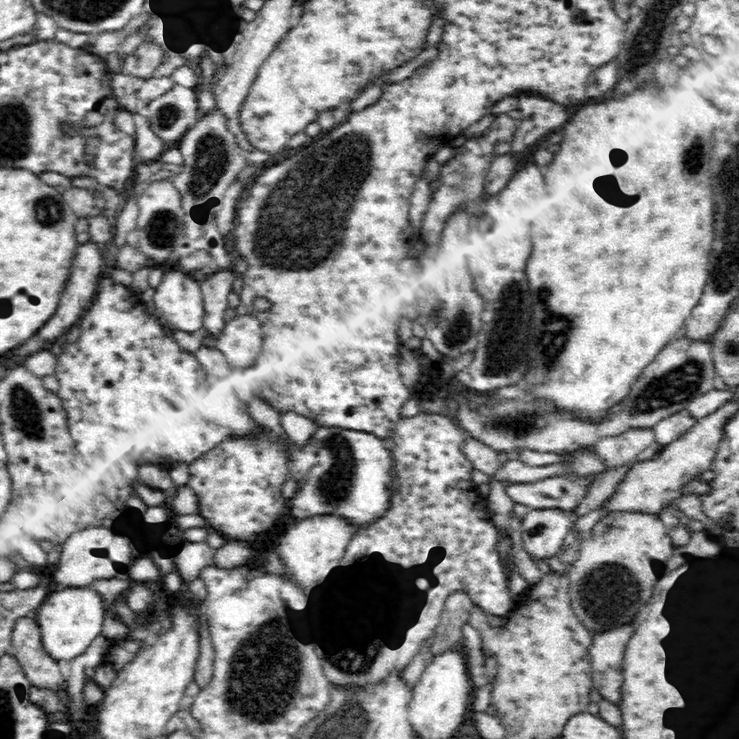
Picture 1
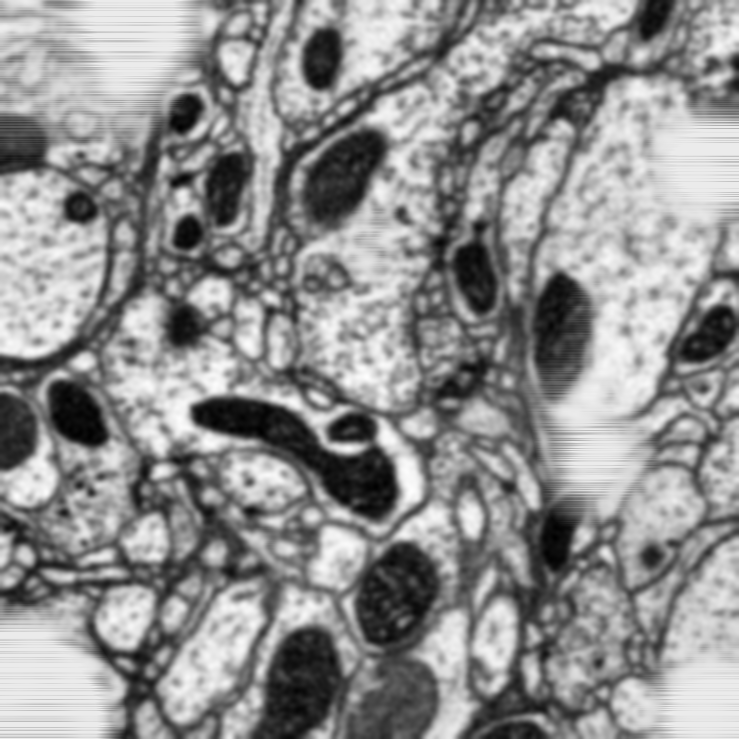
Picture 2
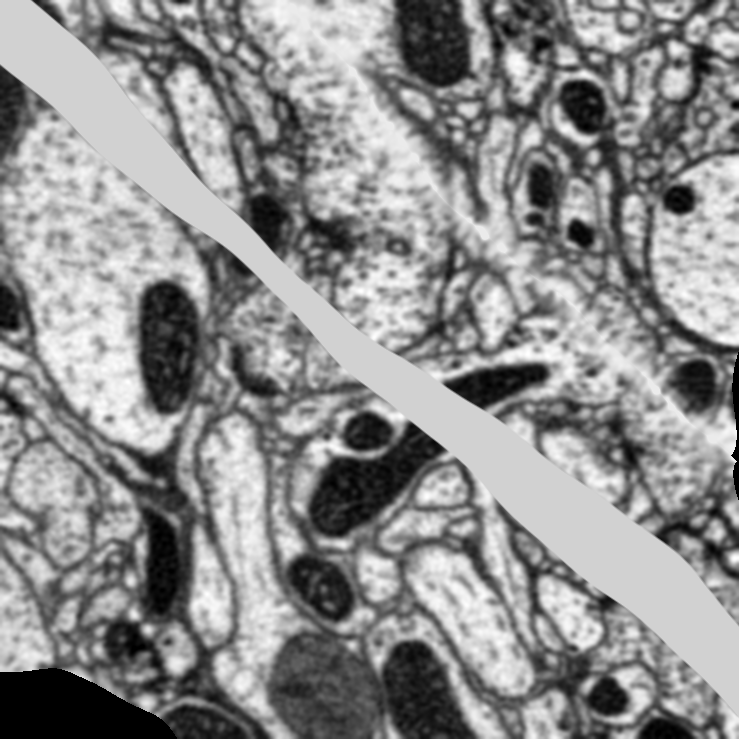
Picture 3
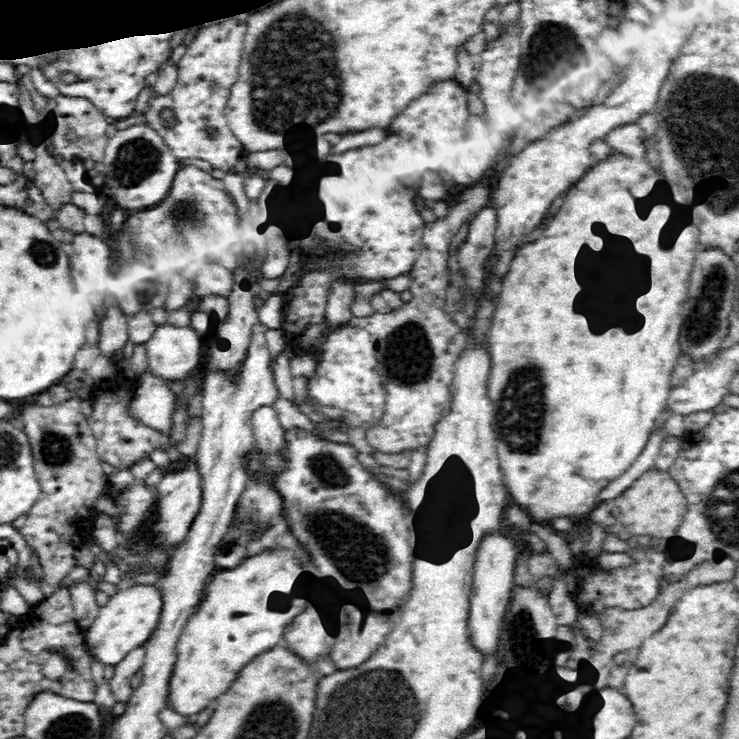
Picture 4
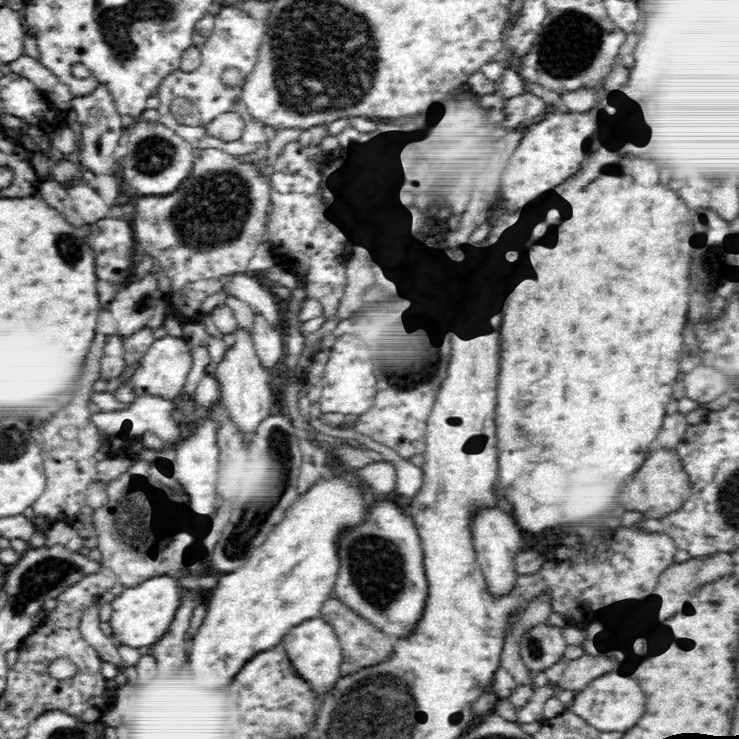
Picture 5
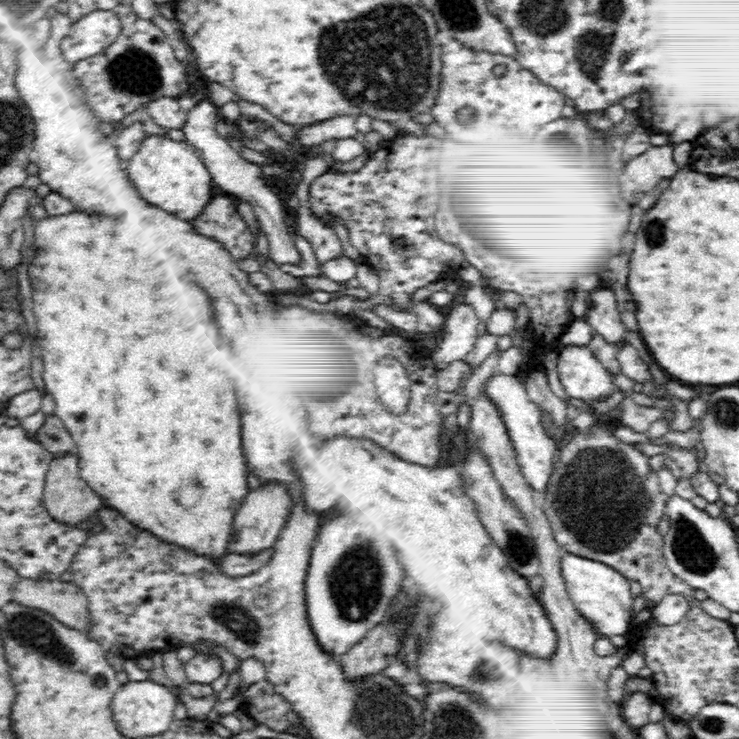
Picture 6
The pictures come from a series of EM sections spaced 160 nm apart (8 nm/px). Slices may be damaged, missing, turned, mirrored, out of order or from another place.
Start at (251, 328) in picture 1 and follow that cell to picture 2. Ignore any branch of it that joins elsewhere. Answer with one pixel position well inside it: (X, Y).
(281, 336)

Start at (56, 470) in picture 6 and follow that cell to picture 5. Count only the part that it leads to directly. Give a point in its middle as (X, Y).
(663, 486)

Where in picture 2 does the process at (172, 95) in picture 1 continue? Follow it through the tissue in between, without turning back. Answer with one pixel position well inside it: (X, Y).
(185, 116)

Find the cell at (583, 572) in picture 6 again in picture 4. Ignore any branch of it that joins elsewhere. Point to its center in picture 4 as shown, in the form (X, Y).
(127, 623)

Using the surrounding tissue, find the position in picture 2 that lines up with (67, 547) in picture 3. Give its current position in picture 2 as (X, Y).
(649, 557)

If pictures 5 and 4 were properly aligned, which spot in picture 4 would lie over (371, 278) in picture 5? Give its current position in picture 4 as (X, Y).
(374, 282)

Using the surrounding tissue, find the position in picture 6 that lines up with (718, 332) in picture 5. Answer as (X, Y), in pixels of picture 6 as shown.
(8, 353)

